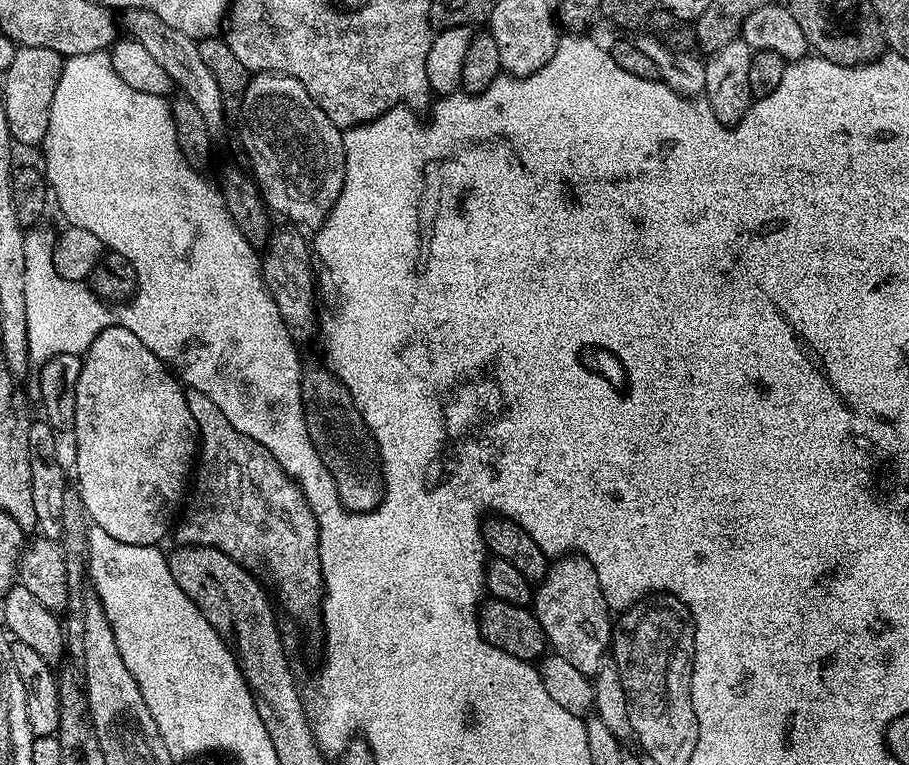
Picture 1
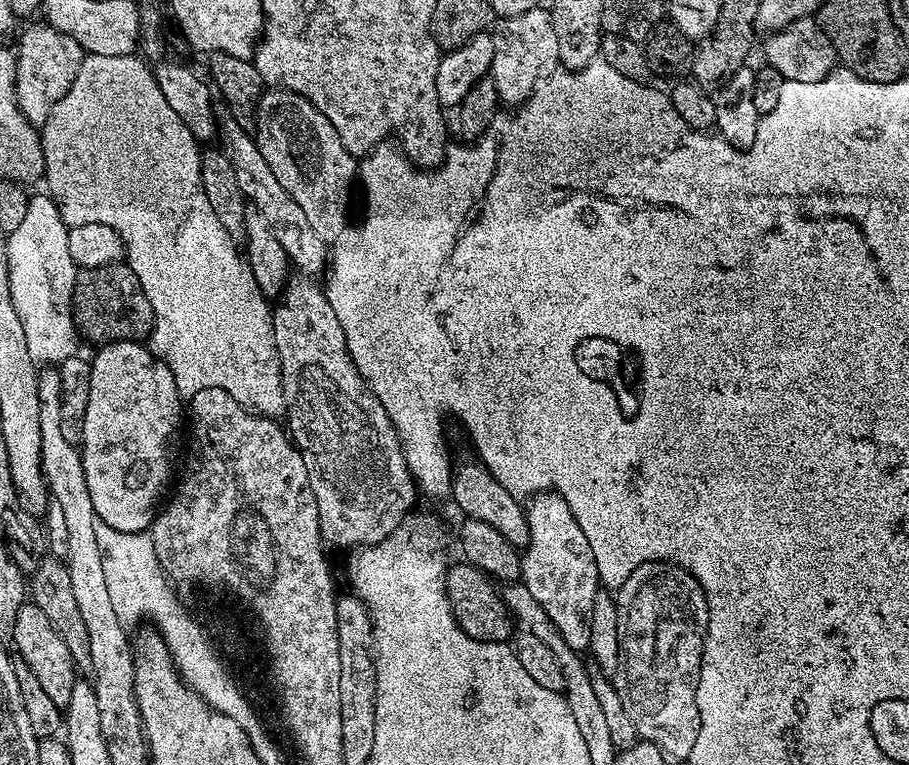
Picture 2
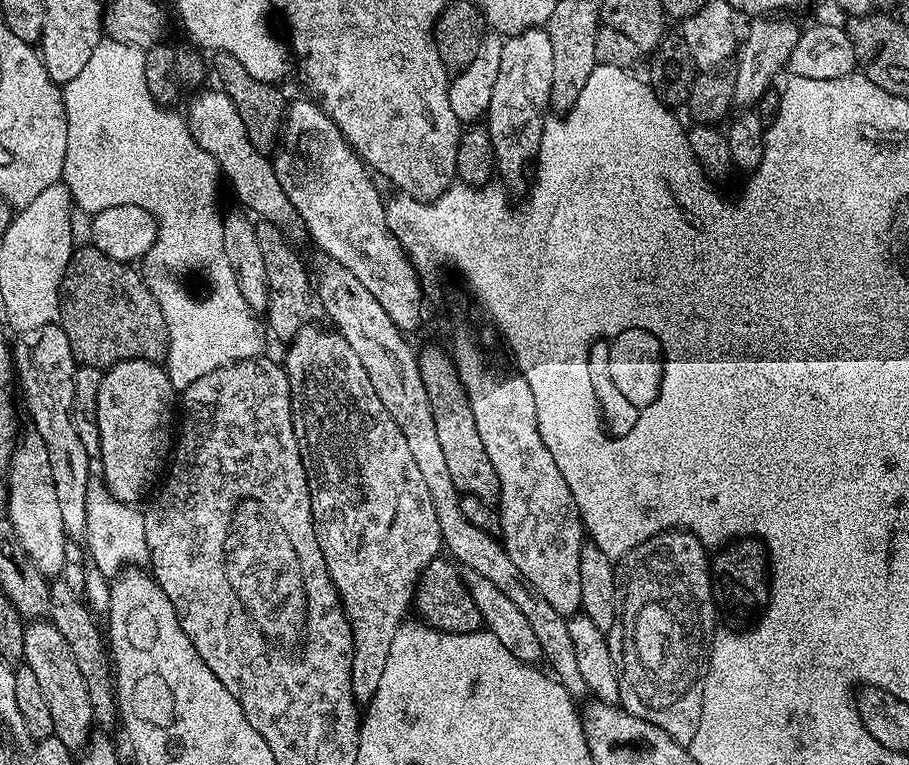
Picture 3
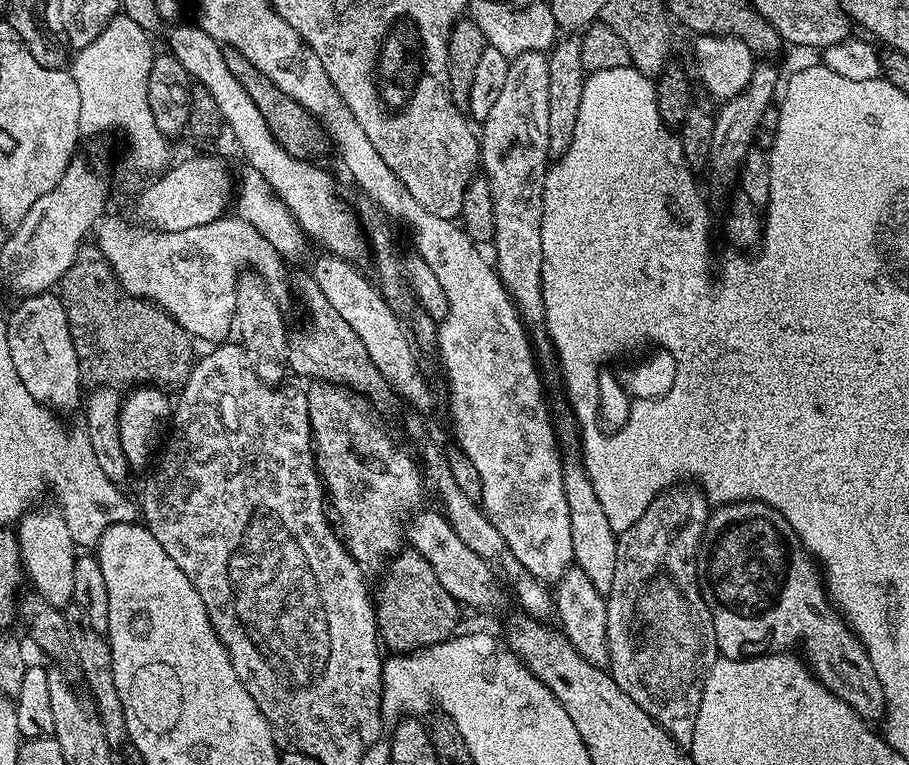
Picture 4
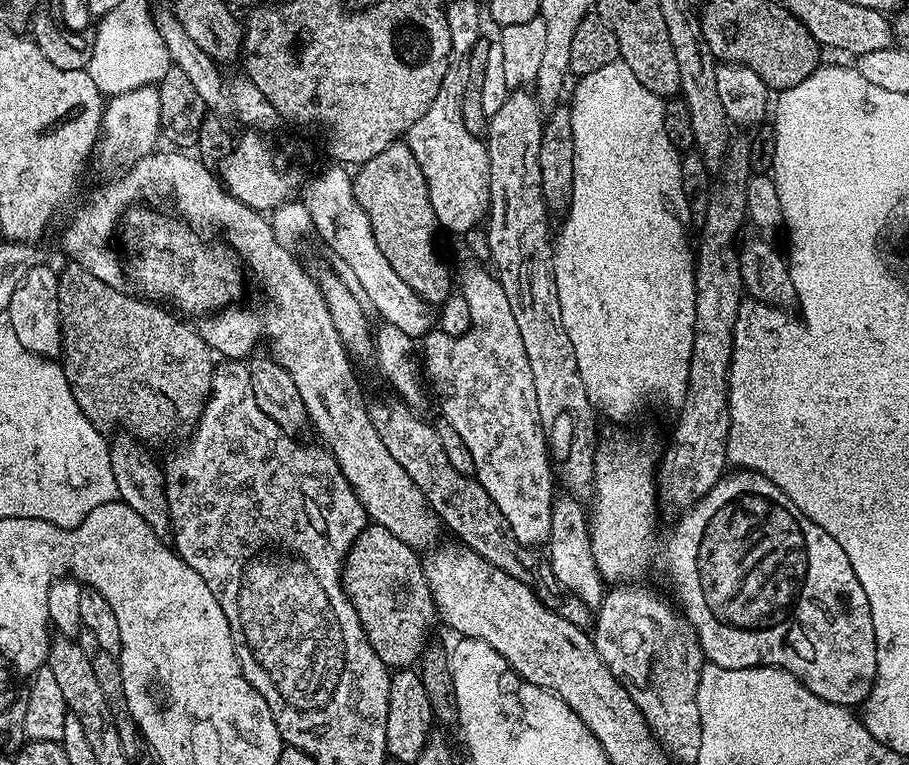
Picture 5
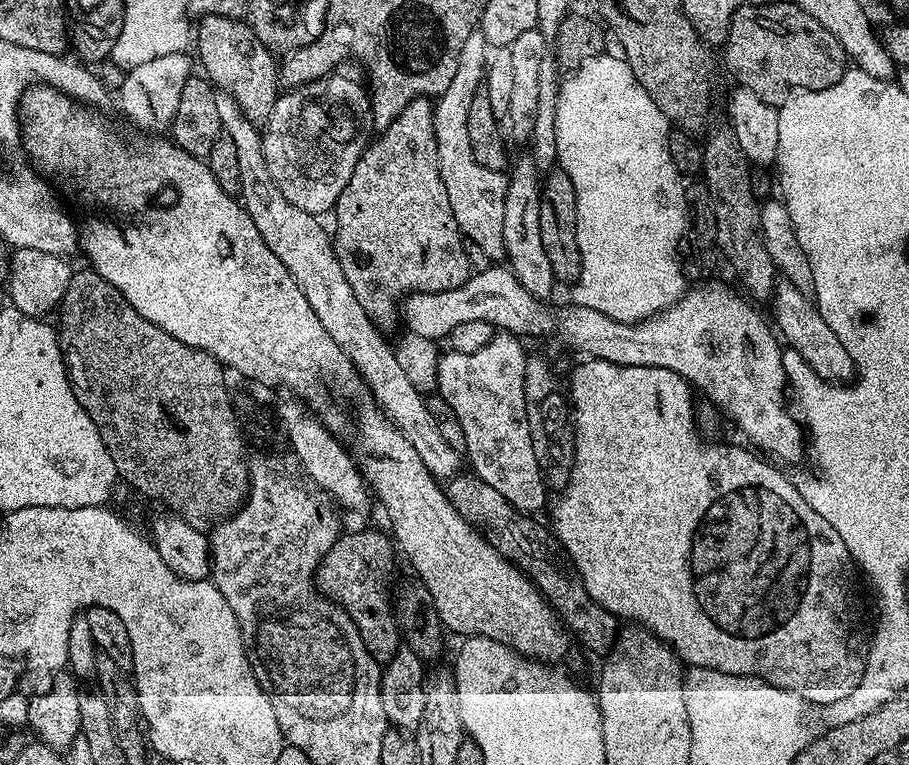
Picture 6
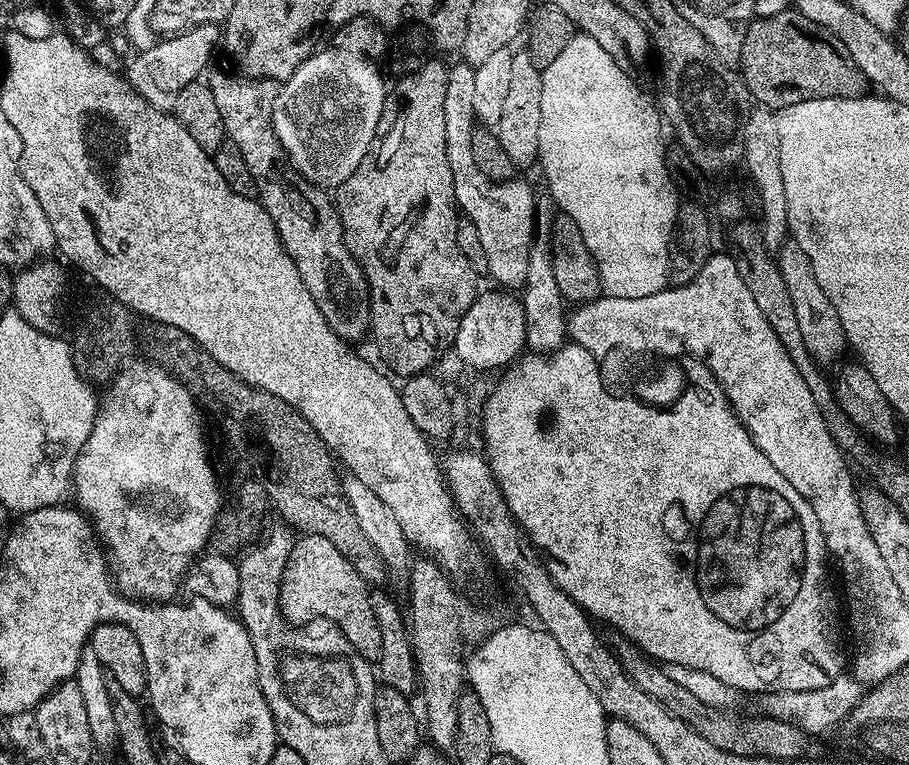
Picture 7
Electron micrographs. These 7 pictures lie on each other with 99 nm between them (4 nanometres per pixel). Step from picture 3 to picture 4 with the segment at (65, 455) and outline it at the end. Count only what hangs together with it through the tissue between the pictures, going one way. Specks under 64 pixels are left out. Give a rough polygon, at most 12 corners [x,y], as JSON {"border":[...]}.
{"border":[[49,290],[6,317],[26,390],[57,413],[82,404],[66,310]]}

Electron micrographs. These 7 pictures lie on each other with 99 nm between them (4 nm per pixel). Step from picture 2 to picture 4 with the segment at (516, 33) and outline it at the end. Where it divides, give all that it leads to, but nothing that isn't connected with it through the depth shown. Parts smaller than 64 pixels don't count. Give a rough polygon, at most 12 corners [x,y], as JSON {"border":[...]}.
{"border":[[523,52],[482,121],[494,267],[544,322],[548,57]]}

